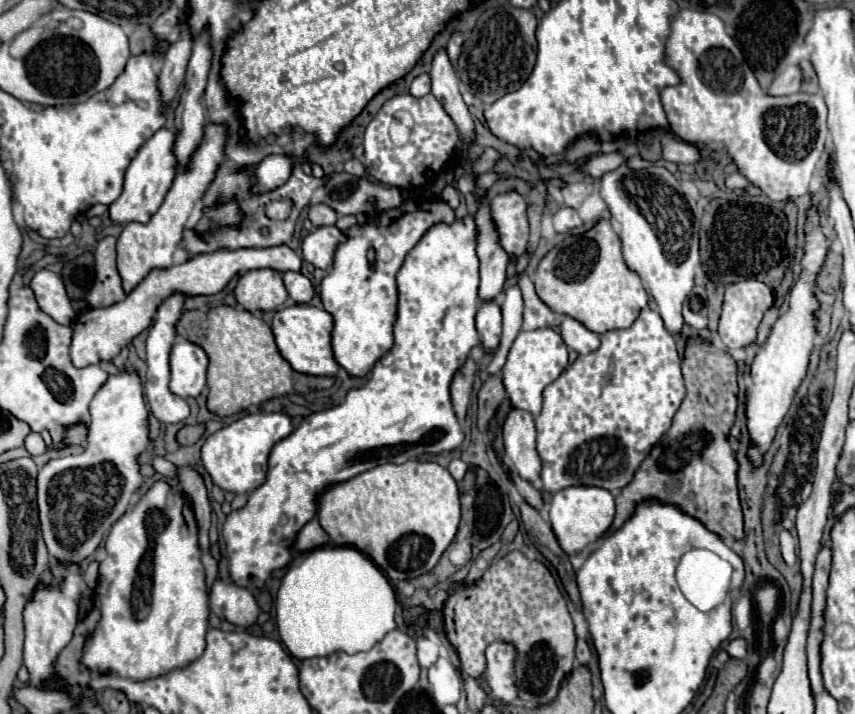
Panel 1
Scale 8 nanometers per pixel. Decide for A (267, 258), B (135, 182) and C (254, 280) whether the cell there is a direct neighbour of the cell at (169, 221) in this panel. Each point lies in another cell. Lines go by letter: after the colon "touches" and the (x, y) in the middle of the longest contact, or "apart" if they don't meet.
A: touches (148, 274)
B: touches (157, 209)
C: apart

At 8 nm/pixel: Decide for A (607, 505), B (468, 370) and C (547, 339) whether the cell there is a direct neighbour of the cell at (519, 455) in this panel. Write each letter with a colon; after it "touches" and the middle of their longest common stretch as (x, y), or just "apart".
A: apart
B: apart
C: touches (524, 409)

